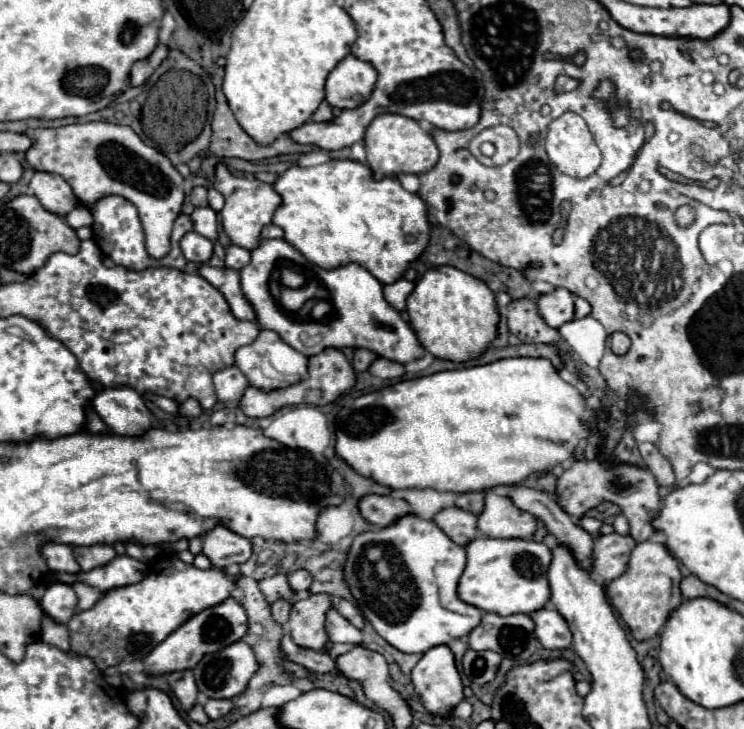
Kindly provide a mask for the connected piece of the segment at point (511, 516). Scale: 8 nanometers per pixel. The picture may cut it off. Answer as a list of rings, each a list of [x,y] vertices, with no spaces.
[[[486,493],[484,511],[478,515],[478,531],[486,537],[530,539],[536,531],[536,517],[520,511],[508,497]]]

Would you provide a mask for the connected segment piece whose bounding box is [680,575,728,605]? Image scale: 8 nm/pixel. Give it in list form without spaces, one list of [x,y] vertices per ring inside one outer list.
[[[686,575],[686,577],[680,581],[680,591],[682,591],[682,597],[684,597],[684,599],[710,597],[710,599],[716,599],[716,601],[728,605],[728,597],[726,597],[724,593],[720,593],[716,587],[700,581],[700,579],[694,577],[694,575]]]

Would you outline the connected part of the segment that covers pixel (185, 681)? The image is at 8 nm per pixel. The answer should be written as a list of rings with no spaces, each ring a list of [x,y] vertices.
[[[186,669],[186,671],[168,673],[166,675],[166,681],[168,681],[172,693],[178,697],[182,709],[184,711],[190,711],[190,707],[194,707],[194,703],[196,703],[196,695],[198,695],[198,689],[196,689],[192,671]]]

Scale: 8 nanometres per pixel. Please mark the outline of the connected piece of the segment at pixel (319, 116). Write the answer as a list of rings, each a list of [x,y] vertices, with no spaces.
[[[322,101],[320,107],[314,111],[314,115],[310,117],[310,121],[330,121],[330,119],[332,119],[332,107],[326,101]]]

